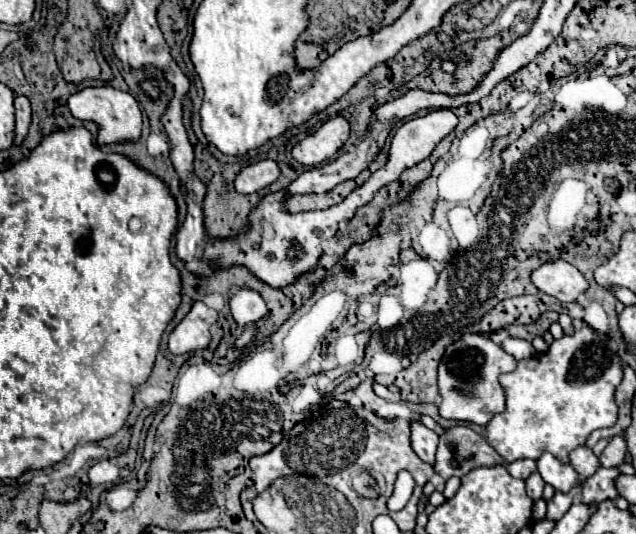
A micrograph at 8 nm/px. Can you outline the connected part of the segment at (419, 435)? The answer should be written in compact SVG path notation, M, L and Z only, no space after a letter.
M411 421L413 451L421 457L421 461L425 461L429 465L433 465L433 459L435 459L435 453L437 453L437 439L439 439L439 435L435 431L427 429L419 421Z

